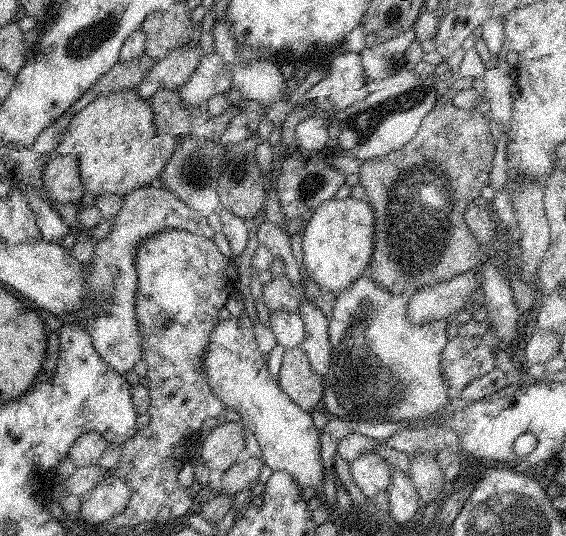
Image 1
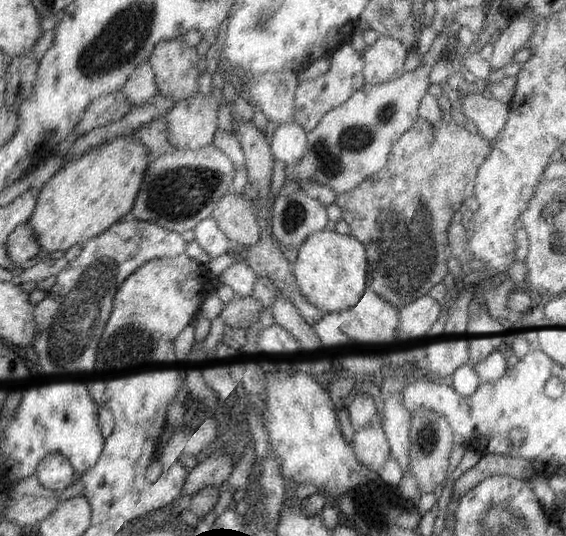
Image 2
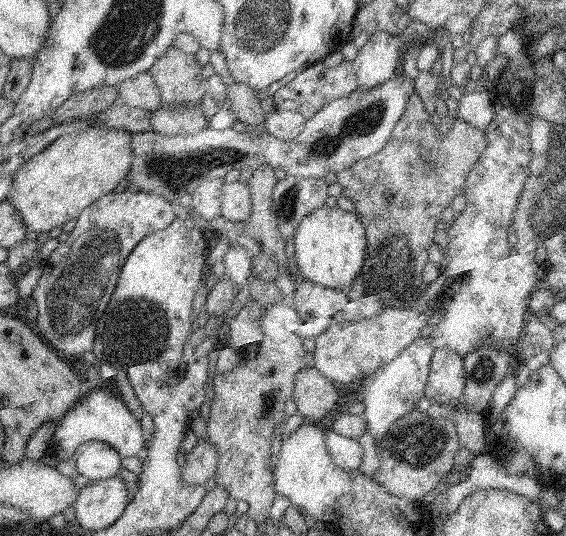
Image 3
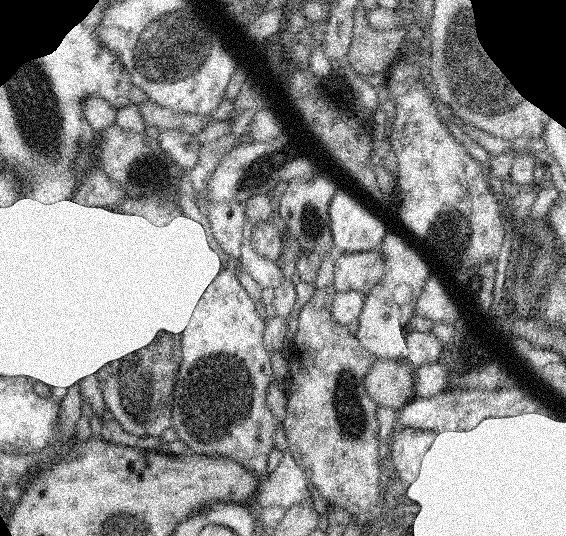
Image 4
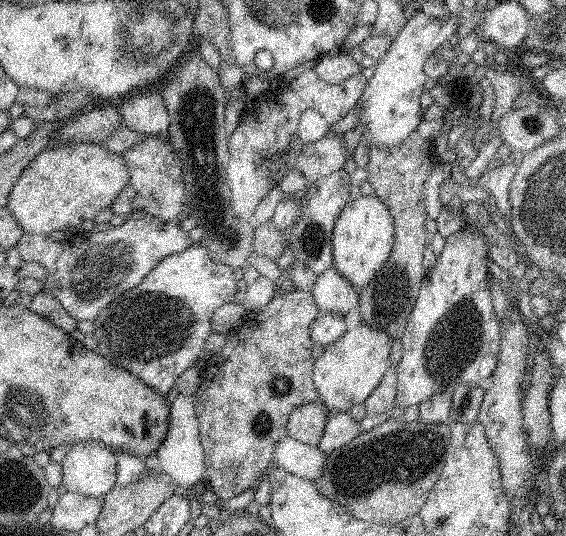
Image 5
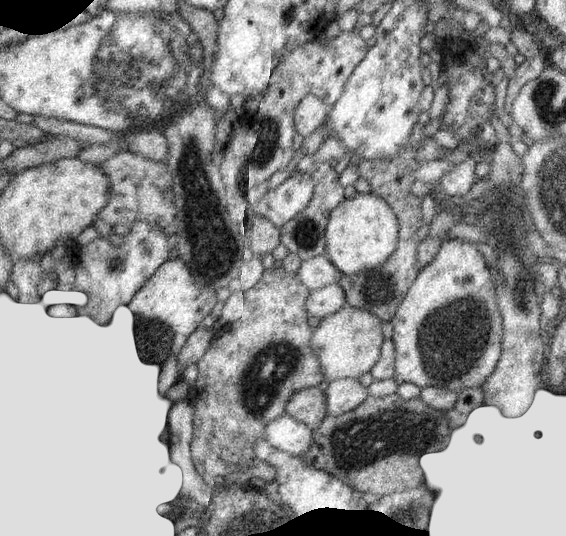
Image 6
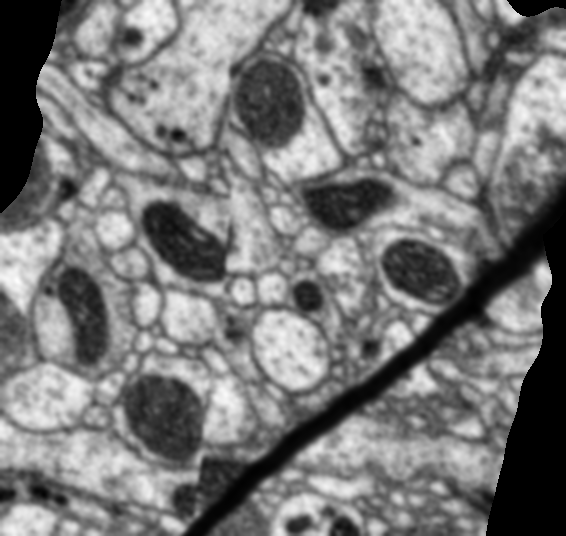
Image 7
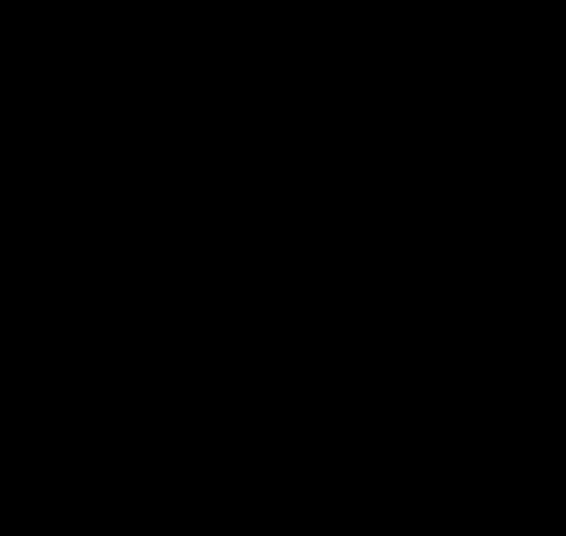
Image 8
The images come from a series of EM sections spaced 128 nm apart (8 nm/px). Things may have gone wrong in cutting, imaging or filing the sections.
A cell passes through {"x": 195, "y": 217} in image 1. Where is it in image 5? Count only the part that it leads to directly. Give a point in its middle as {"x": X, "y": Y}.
{"x": 88, "y": 271}

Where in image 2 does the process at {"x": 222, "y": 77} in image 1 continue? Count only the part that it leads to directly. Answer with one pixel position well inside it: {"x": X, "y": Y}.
{"x": 191, "y": 123}

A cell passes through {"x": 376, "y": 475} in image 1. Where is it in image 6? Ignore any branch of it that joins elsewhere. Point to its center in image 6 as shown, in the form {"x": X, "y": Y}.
{"x": 288, "y": 436}

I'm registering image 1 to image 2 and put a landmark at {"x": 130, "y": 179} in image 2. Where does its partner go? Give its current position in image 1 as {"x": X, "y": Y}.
{"x": 150, "y": 147}

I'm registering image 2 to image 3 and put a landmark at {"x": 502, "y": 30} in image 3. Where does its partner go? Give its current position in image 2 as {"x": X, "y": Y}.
{"x": 536, "y": 44}

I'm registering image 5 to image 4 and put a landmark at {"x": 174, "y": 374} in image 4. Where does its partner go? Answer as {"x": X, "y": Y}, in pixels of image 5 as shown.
{"x": 125, "y": 289}

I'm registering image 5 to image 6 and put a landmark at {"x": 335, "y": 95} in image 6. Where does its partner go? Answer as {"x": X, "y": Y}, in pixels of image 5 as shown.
{"x": 333, "y": 113}

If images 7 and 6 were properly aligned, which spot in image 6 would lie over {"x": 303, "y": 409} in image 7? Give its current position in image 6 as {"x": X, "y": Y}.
{"x": 410, "y": 212}

